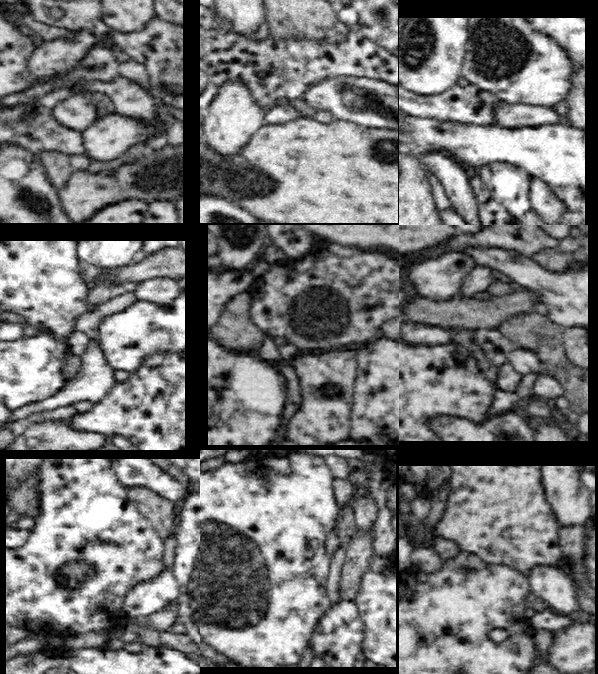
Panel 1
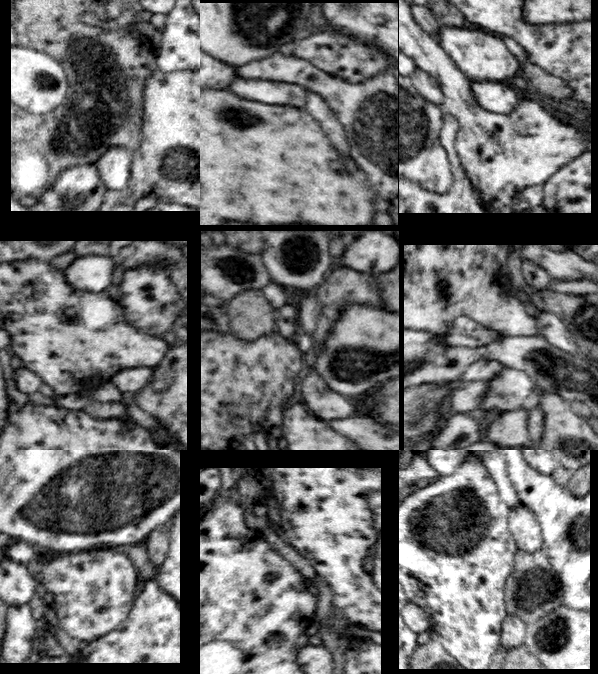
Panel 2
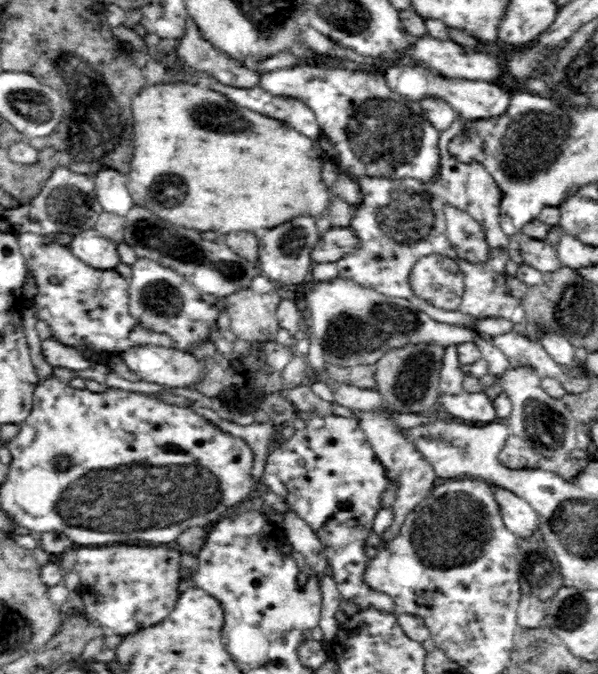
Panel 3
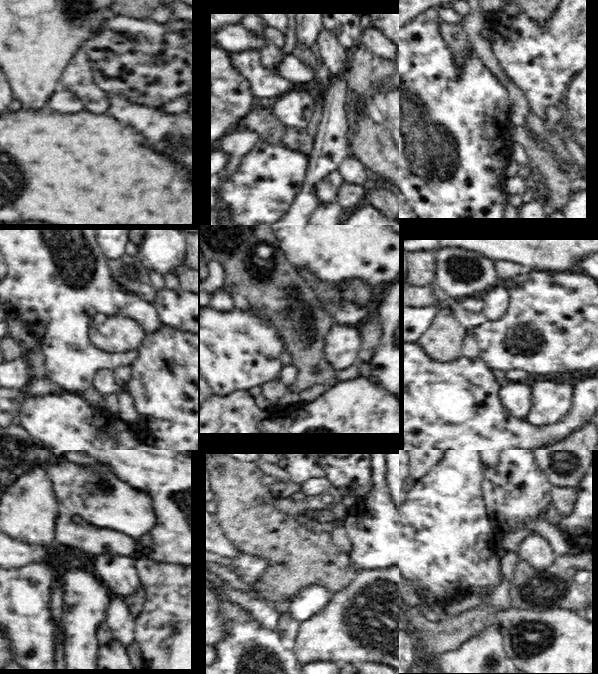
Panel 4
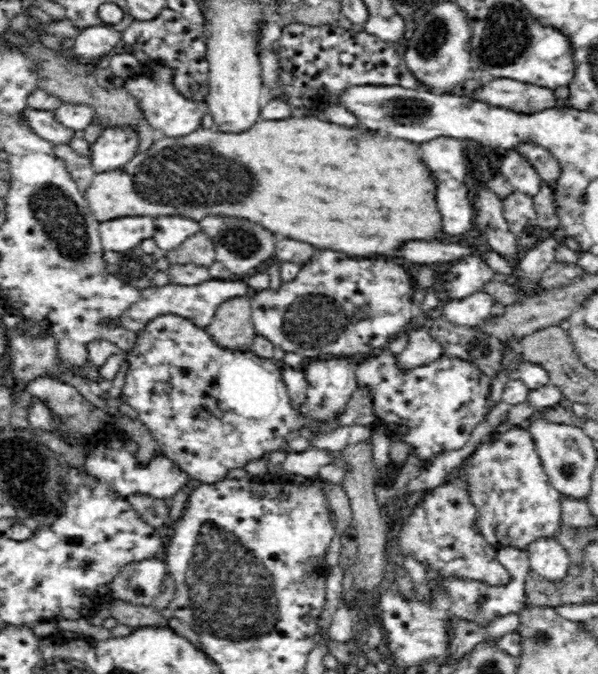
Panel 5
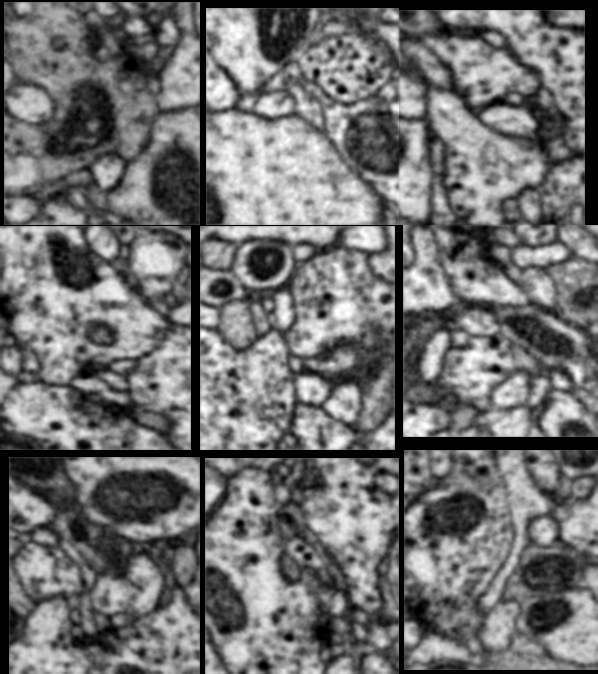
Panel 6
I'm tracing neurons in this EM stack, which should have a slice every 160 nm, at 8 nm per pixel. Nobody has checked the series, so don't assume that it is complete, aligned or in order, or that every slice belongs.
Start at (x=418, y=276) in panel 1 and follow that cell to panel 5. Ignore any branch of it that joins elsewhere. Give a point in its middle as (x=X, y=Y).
(x=467, y=277)

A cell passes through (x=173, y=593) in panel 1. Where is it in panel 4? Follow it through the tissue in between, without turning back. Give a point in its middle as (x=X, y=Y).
(x=342, y=343)

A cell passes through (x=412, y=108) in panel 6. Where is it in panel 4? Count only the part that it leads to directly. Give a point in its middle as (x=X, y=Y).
(x=27, y=513)

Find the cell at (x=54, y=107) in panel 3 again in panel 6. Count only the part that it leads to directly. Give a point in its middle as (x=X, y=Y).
(x=30, y=104)

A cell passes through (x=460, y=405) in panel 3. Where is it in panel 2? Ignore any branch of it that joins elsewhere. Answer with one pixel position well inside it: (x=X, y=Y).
(x=510, y=430)

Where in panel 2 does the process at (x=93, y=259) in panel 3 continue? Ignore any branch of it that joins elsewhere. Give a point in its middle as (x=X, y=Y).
(x=91, y=274)

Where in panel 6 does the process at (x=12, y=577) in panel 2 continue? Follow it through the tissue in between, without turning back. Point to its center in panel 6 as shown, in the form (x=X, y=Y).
(x=47, y=573)

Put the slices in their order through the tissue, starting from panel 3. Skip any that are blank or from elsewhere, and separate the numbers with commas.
3, 2, 6, 4, 5, 1

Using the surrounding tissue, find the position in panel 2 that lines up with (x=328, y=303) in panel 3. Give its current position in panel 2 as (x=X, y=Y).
(x=337, y=318)

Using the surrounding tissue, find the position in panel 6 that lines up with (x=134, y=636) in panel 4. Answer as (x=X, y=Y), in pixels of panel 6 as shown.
(x=536, y=199)

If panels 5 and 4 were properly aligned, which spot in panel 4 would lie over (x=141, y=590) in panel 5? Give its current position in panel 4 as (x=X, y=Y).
(x=339, y=357)

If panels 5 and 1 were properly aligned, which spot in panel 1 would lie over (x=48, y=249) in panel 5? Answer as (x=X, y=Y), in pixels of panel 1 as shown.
(x=33, y=264)

